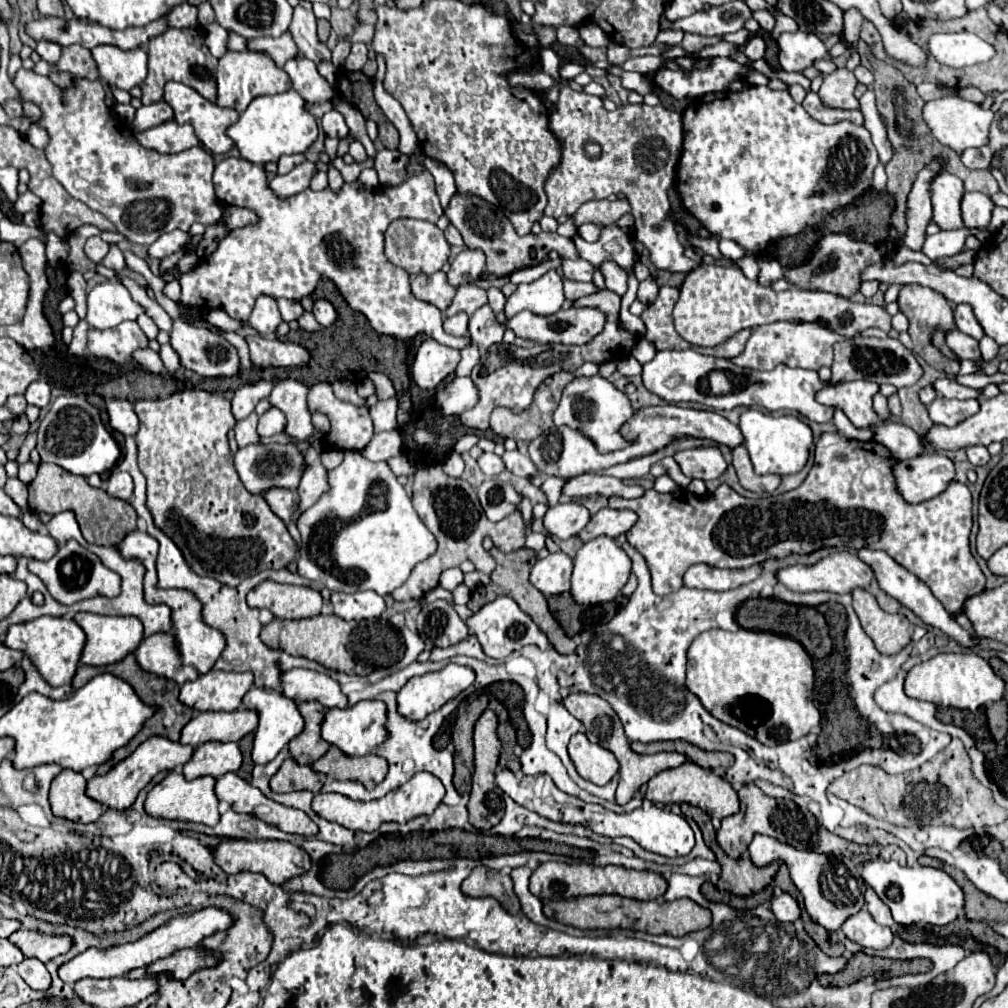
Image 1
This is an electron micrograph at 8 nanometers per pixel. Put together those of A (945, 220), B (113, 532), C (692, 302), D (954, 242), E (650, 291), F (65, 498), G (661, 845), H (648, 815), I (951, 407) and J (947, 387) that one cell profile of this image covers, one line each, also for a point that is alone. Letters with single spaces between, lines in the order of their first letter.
A
B F
C
D
E
G H
I
J

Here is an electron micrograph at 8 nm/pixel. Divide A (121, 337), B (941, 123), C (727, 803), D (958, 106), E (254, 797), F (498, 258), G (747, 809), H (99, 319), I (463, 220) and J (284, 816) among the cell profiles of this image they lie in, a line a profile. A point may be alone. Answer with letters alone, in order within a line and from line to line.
A
B D
C
E J
F I
G
H

